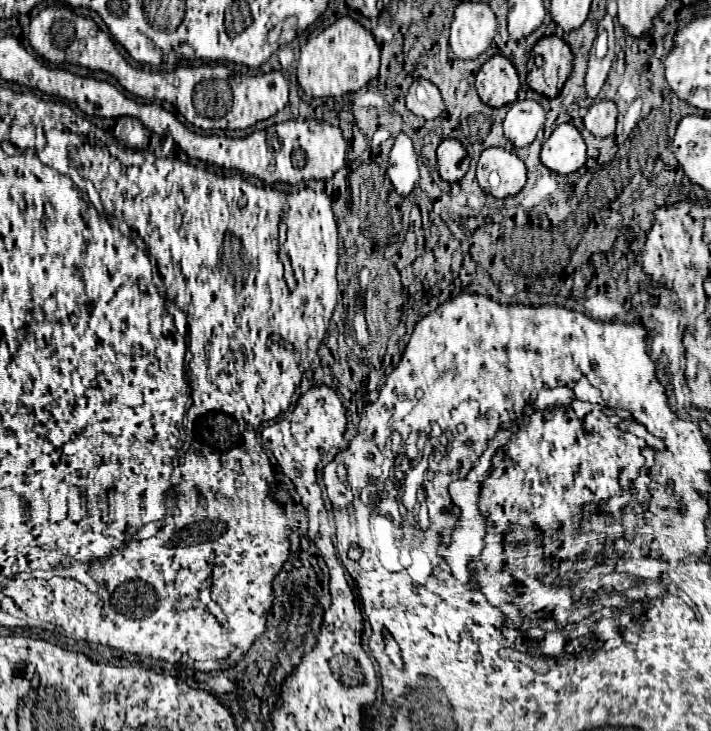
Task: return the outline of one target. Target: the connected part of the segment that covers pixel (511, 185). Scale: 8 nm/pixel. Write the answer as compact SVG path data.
M487 148L477 162L477 180L485 193L495 198L515 196L525 186L525 174L519 156L505 148Z

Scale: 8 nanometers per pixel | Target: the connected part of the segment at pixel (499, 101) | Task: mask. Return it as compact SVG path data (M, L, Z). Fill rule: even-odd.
M501 54L487 60L477 74L479 98L493 108L501 108L517 98L519 76L515 66Z

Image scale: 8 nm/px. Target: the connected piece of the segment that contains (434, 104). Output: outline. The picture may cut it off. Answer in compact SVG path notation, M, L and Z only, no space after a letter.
M417 78L407 92L407 108L415 116L431 120L431 118L437 118L445 110L445 104L435 84L431 84L425 78Z

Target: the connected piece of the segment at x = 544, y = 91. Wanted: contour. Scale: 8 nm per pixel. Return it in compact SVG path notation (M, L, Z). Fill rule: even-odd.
M545 36L533 46L527 70L529 88L541 96L555 98L573 70L573 52L561 38Z

